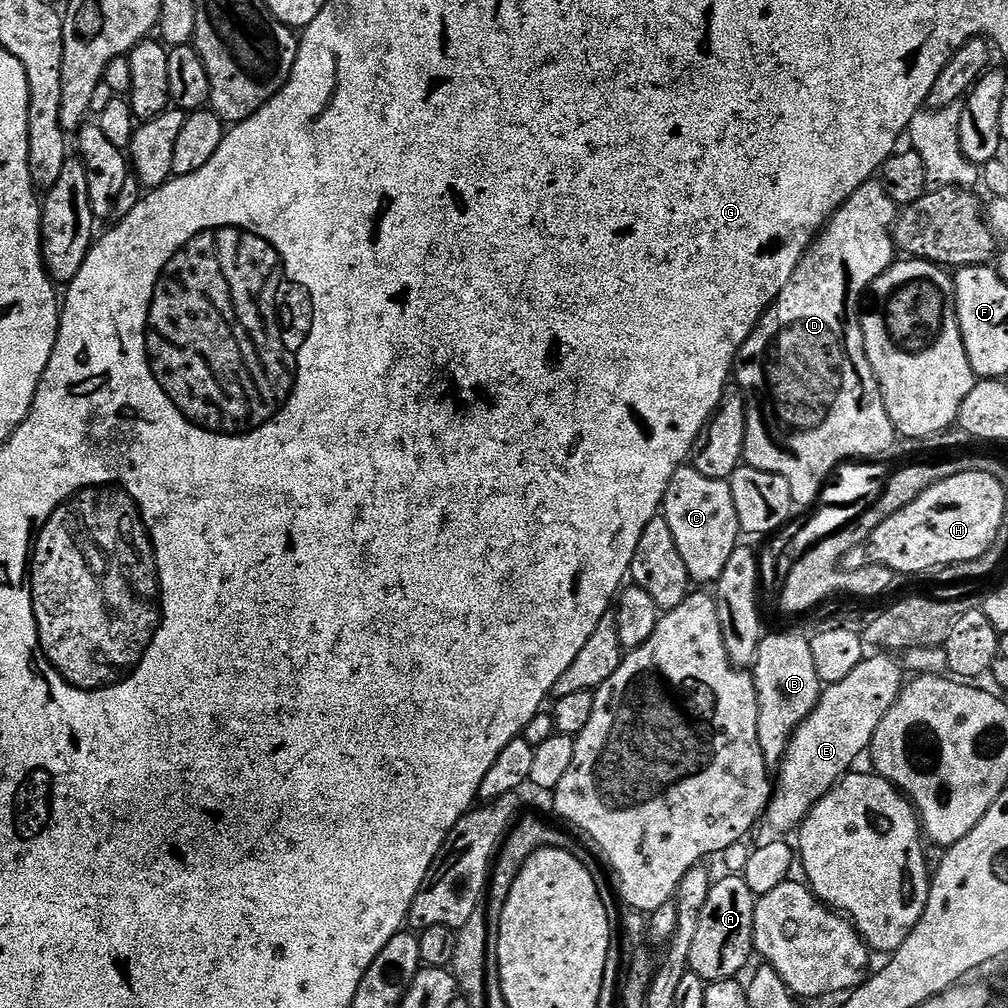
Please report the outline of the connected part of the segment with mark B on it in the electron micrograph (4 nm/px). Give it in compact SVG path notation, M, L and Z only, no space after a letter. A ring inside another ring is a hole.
M776 632L773 636L765 635L761 639L758 650L756 651L756 663L751 665L750 671L752 673L752 681L756 684L756 693L758 694L758 746L762 746L762 758L766 758L766 766L769 770L779 769L780 765L784 763L786 752L790 750L790 742L794 738L794 734L798 730L798 726L802 726L802 722L806 722L806 718L810 718L810 714L818 706L820 701L820 693L822 685L818 678L818 670L814 666L814 654L810 654L810 639L807 635L799 636L796 632Z

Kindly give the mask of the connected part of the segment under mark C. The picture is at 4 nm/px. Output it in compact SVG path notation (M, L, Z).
M682 466L674 478L670 478L670 486L666 486L662 515L670 522L678 554L682 554L682 562L686 562L689 581L696 583L697 580L700 586L715 585L742 539L738 510L734 510L734 494L730 494L728 480L706 478L706 474L698 474L696 468Z

